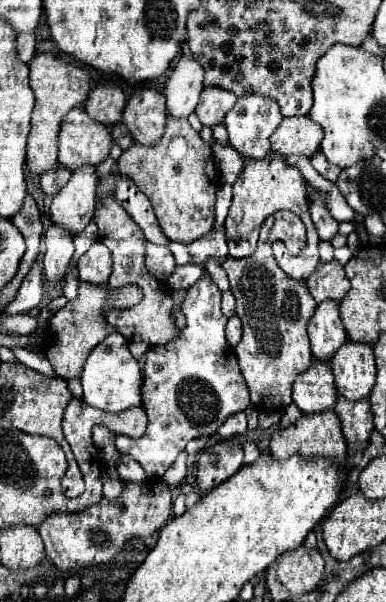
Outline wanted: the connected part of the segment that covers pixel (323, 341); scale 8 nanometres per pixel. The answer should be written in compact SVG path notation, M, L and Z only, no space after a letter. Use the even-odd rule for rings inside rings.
M335 300L321 302L307 324L307 332L313 356L327 362L335 350L347 342L347 332L339 318L339 304Z

